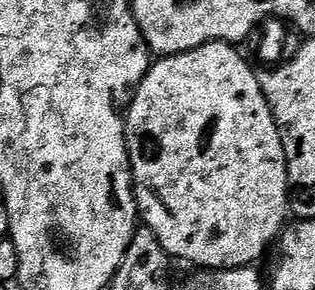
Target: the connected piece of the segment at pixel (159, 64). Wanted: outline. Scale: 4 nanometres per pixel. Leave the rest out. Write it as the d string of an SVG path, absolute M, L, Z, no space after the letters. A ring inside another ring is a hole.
M206 44L200 48L194 48L188 52L182 52L176 56L164 56L156 59L152 63L151 68L145 74L145 78L139 83L138 88L135 89L131 103L125 112L125 131L127 134L127 153L131 159L131 179L135 181L135 201L139 207L139 219L149 230L153 230L153 234L157 234L157 242L161 242L161 246L165 246L167 255L172 258L180 256L183 260L188 260L191 264L196 264L199 268L204 270L218 270L245 267L247 265L254 265L259 262L263 256L263 251L267 247L270 249L272 245L278 241L285 225L289 220L289 189L287 187L287 163L285 162L285 150L281 146L281 134L277 130L277 122L273 118L273 114L269 110L269 102L265 98L265 94L261 90L261 82L259 81L259 72L256 69L251 69L251 64L245 57L239 53L240 49L234 44Z

